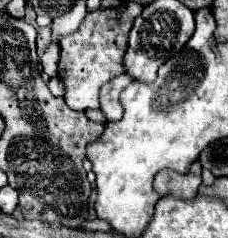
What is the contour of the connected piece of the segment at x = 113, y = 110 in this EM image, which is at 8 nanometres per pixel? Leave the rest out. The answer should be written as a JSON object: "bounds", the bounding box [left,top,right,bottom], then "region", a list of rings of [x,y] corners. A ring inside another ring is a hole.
{"bounds":[100,74,132,122],"region":[[[122,74],[122,76],[116,76],[112,82],[108,82],[100,90],[100,110],[102,110],[102,114],[108,122],[118,122],[122,118],[124,110],[122,110],[122,104],[118,100],[118,96],[130,82],[132,82],[132,78]]]}

